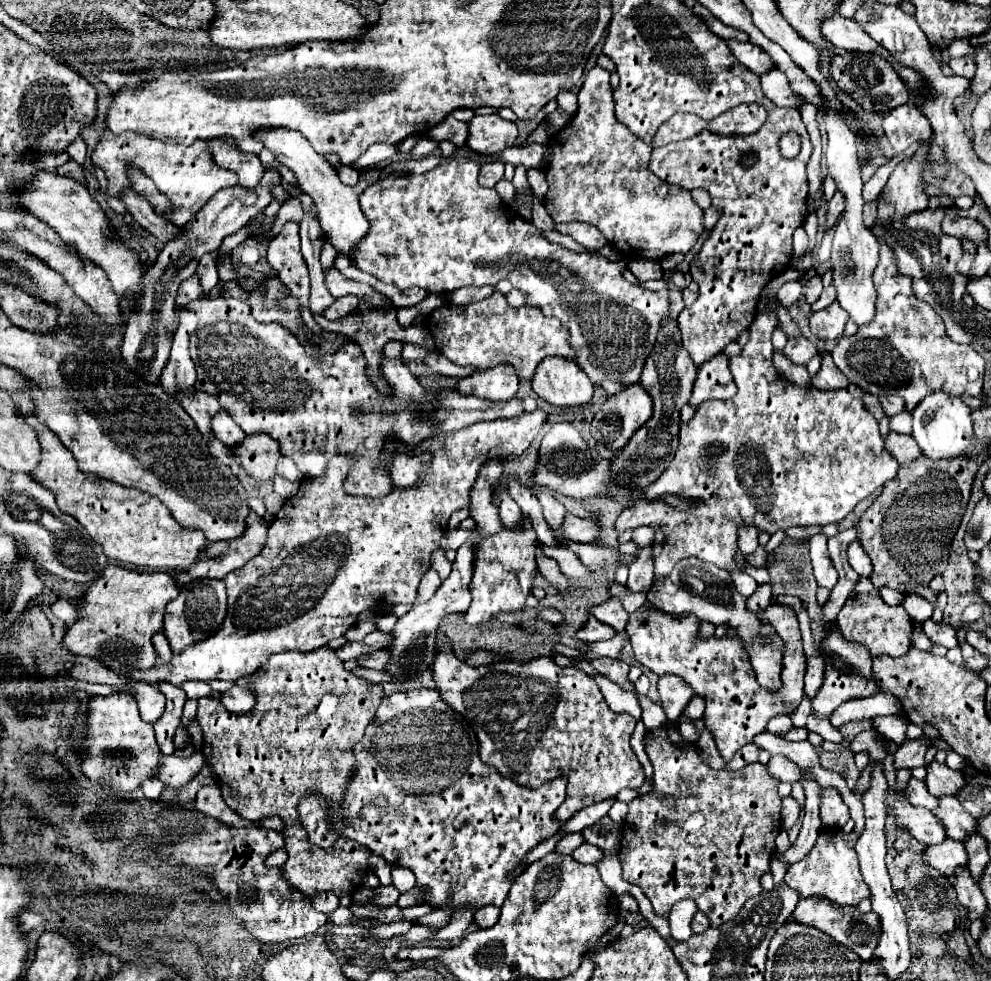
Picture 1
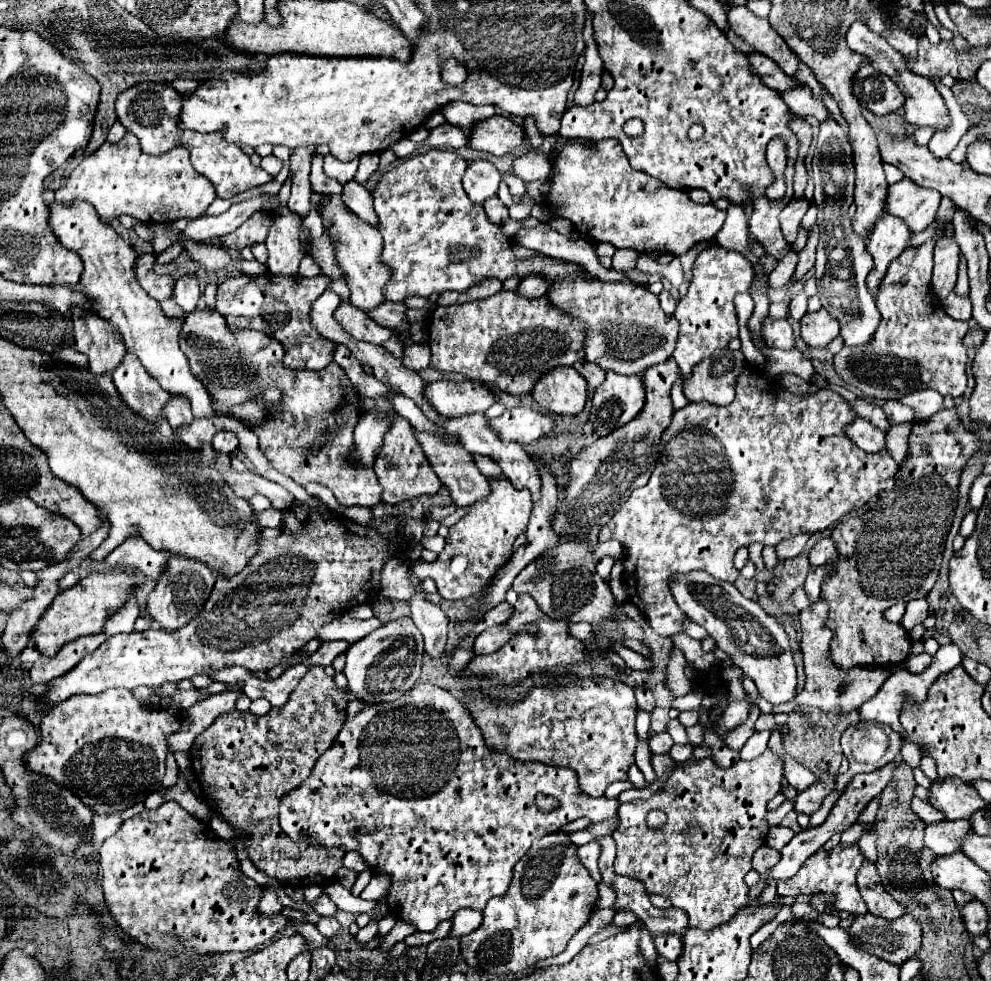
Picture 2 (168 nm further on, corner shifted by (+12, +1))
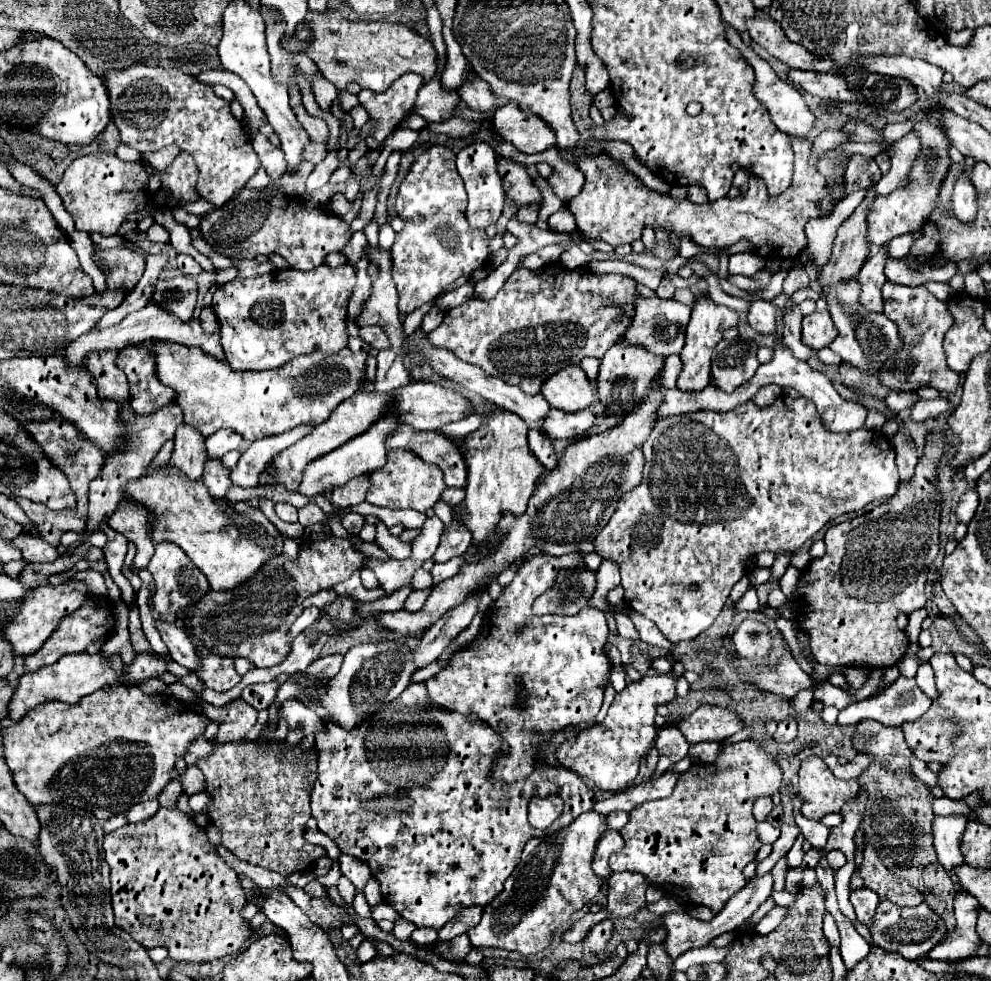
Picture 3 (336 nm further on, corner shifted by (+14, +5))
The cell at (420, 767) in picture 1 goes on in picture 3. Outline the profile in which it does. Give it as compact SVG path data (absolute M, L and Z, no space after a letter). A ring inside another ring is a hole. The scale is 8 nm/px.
M412 683L398 699L394 699L390 705L386 705L384 711L380 711L380 713L368 717L366 721L362 721L362 725L358 725L358 729L340 729L340 725L334 725L334 721L328 719L326 721L326 733L316 733L316 749L320 751L318 779L316 779L316 785L312 789L310 807L312 807L312 817L318 823L318 829L322 833L326 833L338 845L338 849L342 853L354 855L354 857L368 863L374 879L380 883L384 901L388 905L392 905L402 919L406 919L406 921L410 921L418 927L434 927L438 931L460 909L470 907L470 905L484 907L486 903L490 903L502 891L504 881L510 877L510 873L518 865L524 845L532 837L542 835L542 831L534 829L528 823L528 803L530 803L530 797L534 797L534 793L536 795L556 793L564 799L564 811L554 821L550 831L556 831L556 829L570 825L580 813L590 811L596 803L596 793L582 781L582 777L578 777L574 771L568 771L568 769L562 769L562 767L556 767L556 765L548 765L544 761L534 761L534 773L526 781L516 781L514 785L494 785L494 781L490 781L490 777L486 777L486 773L494 771L494 757L498 757L498 753L506 753L506 745L502 745L502 739L490 727L486 727L480 719L474 721L474 719L470 719L470 715L460 715L460 713L450 713L448 709L446 711L438 709L430 701L430 697L426 697L426 685L424 683Z

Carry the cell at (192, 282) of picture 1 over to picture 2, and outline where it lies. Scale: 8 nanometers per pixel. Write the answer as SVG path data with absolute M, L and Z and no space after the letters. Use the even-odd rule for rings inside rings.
M138 255L136 259L136 265L134 265L134 271L136 271L136 277L138 277L138 283L140 287L156 301L164 301L172 295L172 285L174 285L174 279L168 277L168 275L158 275L154 269L152 269L154 261L146 259L146 255Z

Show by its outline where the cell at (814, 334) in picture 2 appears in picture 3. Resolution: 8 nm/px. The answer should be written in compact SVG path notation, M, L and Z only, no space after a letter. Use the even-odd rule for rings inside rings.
M814 311L814 313L806 315L802 321L802 341L804 341L804 345L812 347L814 351L828 347L836 335L838 335L838 331L834 329L834 323L832 323L828 311Z

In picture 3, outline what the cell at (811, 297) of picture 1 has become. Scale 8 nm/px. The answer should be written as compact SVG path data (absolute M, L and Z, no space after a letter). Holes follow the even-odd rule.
M794 307L790 313L784 313L782 341L794 353L794 357L806 361L814 351L802 343L802 339L800 339L800 323L802 323L802 313L800 313L798 307Z

